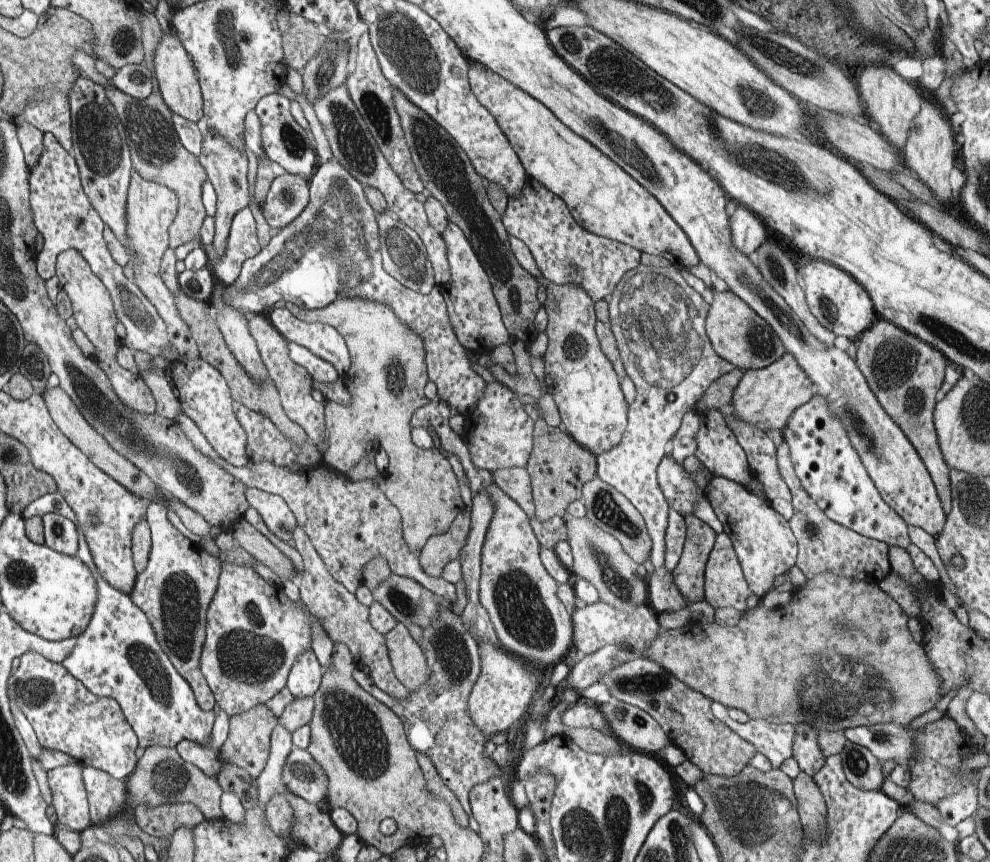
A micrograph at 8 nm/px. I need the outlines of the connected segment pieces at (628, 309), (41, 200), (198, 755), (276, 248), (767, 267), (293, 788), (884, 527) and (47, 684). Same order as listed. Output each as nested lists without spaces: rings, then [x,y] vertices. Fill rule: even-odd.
[[[640,263],[638,268],[632,268],[630,272],[626,272],[622,276],[622,280],[618,282],[618,286],[614,287],[614,290],[611,294],[612,299],[609,300],[609,316],[612,318],[612,332],[618,340],[618,348],[620,348],[619,353],[621,359],[623,360],[623,365],[625,366],[625,371],[627,372],[630,380],[635,384],[636,387],[636,398],[632,404],[629,404],[628,407],[628,416],[626,425],[626,430],[622,435],[622,440],[618,443],[618,446],[612,447],[609,451],[603,452],[597,456],[597,475],[608,485],[612,485],[617,491],[620,491],[637,509],[638,512],[642,515],[644,519],[649,537],[651,538],[652,544],[649,552],[650,564],[655,568],[655,575],[648,576],[646,580],[647,583],[647,593],[648,593],[648,605],[654,608],[654,611],[658,614],[662,612],[672,612],[674,610],[680,610],[688,605],[688,602],[681,595],[681,592],[678,590],[678,587],[673,581],[672,573],[669,573],[665,569],[665,530],[667,527],[667,516],[668,511],[670,510],[668,501],[666,497],[662,494],[658,479],[657,479],[657,466],[660,464],[662,457],[666,455],[666,444],[672,440],[673,436],[676,434],[676,431],[680,428],[682,419],[688,411],[696,411],[697,402],[705,396],[707,388],[718,378],[728,374],[731,370],[735,369],[733,364],[730,364],[727,360],[719,357],[719,354],[714,350],[711,340],[707,337],[707,332],[705,331],[705,320],[707,319],[709,310],[711,306],[702,298],[701,294],[698,294],[683,277],[681,267],[674,266],[672,264],[668,265],[668,270],[653,270],[653,266],[646,266]]]
[[[48,131],[44,132],[44,145],[40,162],[32,169],[30,174],[30,190],[33,191],[32,203],[34,222],[37,223],[39,233],[42,234],[42,252],[38,254],[38,274],[48,280],[56,272],[57,257],[66,249],[81,251],[82,256],[89,262],[93,273],[108,287],[117,310],[118,318],[126,328],[126,337],[123,342],[130,350],[142,350],[151,355],[158,355],[170,348],[176,350],[171,344],[167,326],[158,314],[157,307],[149,302],[139,286],[127,278],[120,266],[113,258],[102,236],[104,220],[93,207],[88,195],[85,193],[78,174],[76,161],[56,137]]]
[[[224,710],[220,711],[217,724],[213,726],[213,736],[204,745],[185,739],[175,746],[187,763],[195,764],[209,777],[216,777],[222,768],[218,754],[229,733],[229,718]]]
[[[331,158],[318,165],[317,173],[309,181],[309,204],[301,216],[279,231],[272,232],[269,244],[256,256],[246,259],[233,285],[227,285],[222,301],[246,316],[253,316],[274,308],[278,300],[291,302],[306,309],[321,309],[336,299],[360,297],[385,303],[400,322],[422,339],[429,380],[437,386],[437,399],[446,403],[453,413],[466,416],[472,412],[486,388],[487,382],[472,367],[466,349],[460,344],[451,325],[445,295],[435,286],[427,295],[406,288],[396,277],[386,272],[380,254],[379,228],[376,212],[360,184],[338,161]]]
[[[768,237],[758,248],[756,256],[754,256],[754,264],[759,268],[763,277],[774,287],[774,290],[784,298],[788,306],[799,316],[799,319],[806,325],[806,328],[820,341],[828,347],[834,346],[836,336],[830,332],[825,326],[820,324],[819,320],[810,312],[808,303],[805,299],[805,292],[798,285],[798,270],[790,257],[790,250],[782,248],[778,244],[778,239]]]
[[[293,747],[281,777],[289,791],[306,802],[316,805],[327,798],[328,777],[317,759],[306,749]]]
[[[814,394],[807,403],[799,406],[788,419],[781,434],[788,445],[790,460],[802,488],[830,520],[851,528],[862,536],[885,542],[889,547],[902,547],[907,550],[911,543],[907,522],[880,496],[842,421],[833,413],[824,397]]]
[[[26,651],[20,665],[9,676],[10,702],[14,702],[33,726],[46,751],[69,754],[78,764],[93,766],[124,781],[136,766],[139,738],[126,722],[117,699],[99,697],[80,682],[62,663],[51,661],[38,651]]]

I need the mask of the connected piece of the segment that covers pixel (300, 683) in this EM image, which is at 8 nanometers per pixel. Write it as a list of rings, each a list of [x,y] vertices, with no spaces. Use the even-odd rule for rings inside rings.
[[[312,649],[305,650],[295,662],[288,678],[287,688],[298,698],[312,697],[320,686],[324,667]]]

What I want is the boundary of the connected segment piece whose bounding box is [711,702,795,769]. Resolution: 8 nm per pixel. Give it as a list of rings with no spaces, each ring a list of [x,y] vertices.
[[[719,702],[711,704],[713,715],[729,726],[737,735],[751,742],[757,752],[770,760],[774,769],[793,756],[795,726],[790,723],[773,723],[765,718],[749,719],[745,723],[735,721],[729,715],[727,706]]]

